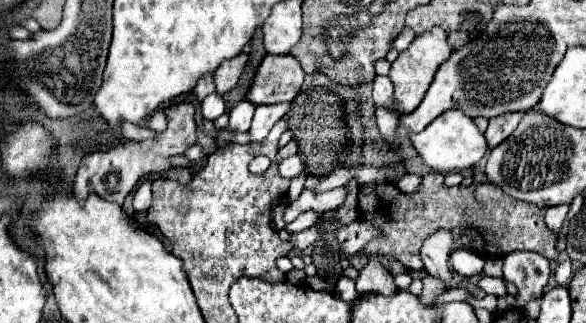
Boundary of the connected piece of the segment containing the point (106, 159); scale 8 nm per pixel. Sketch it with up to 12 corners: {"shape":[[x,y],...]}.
{"shape":[[193,104],[167,108],[155,138],[121,140],[81,160],[75,200],[117,200],[195,144]]}

